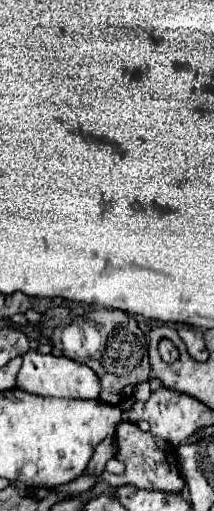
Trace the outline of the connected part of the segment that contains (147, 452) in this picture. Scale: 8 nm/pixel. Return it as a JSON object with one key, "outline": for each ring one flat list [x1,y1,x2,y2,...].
{"outline":[[120,421,118,429,116,429,116,459,122,461,126,465,122,475,112,475,112,473,104,473,102,479,108,481,112,487,122,487,122,485,136,485,142,489,150,489,150,491,162,491,162,493,180,493,184,489,184,479,180,477,178,471,178,459,176,459,176,449,166,443,166,441,158,441,156,437,152,437,146,431,140,431,140,427,136,423,130,421]]}

